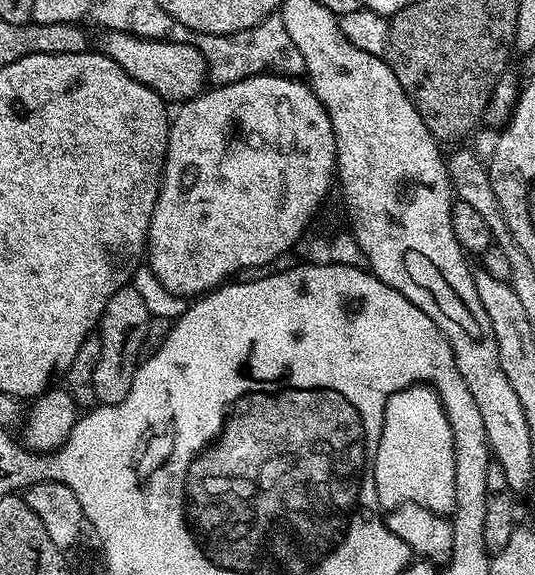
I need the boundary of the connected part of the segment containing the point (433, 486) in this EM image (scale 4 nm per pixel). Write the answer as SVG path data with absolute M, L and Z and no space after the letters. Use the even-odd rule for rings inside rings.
M415 384L390 394L385 402L381 438L374 454L373 482L379 507L389 512L402 505L414 504L434 514L449 515L454 511L455 498L458 495L456 474L457 454L450 418L437 391L426 384Z

